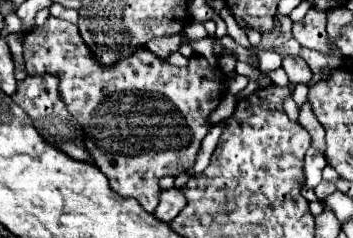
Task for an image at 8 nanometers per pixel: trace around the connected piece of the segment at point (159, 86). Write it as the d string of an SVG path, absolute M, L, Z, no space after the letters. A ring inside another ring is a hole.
M50 16L44 26L36 26L24 34L24 62L28 74L52 74L60 80L58 92L68 112L78 120L84 130L84 144L88 154L94 160L108 182L110 188L120 196L136 198L138 204L146 212L154 212L158 206L160 186L158 180L166 174L182 174L188 170L200 150L200 142L204 134L208 134L206 118L220 104L220 98L226 94L226 80L220 68L212 68L204 56L194 54L190 64L184 68L160 62L150 50L142 48L128 58L122 58L118 64L110 68L100 68L94 58L90 58L90 50L86 50L76 24Z

